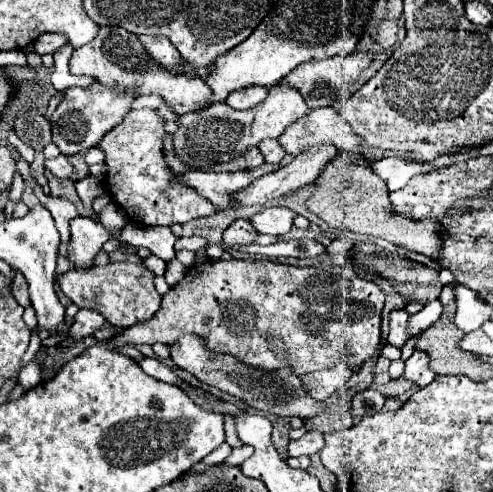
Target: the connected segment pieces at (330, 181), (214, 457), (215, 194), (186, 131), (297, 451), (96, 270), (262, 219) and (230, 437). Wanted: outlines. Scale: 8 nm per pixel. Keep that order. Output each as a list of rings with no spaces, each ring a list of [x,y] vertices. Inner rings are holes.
[[[338,151],[338,155],[328,161],[328,165],[322,169],[322,173],[314,181],[314,193],[306,199],[306,207],[330,227],[374,235],[394,243],[396,247],[404,247],[408,251],[416,251],[426,257],[432,257],[432,253],[436,253],[436,249],[440,247],[440,237],[436,239],[436,223],[412,221],[412,219],[394,215],[390,211],[386,183],[378,175],[374,175],[372,169],[364,163],[364,157],[354,151],[350,153]]]
[[[224,443],[220,449],[216,449],[216,451],[212,451],[210,455],[206,455],[200,463],[194,465],[194,469],[188,469],[186,473],[192,473],[192,475],[194,475],[194,473],[204,473],[208,467],[212,467],[212,465],[220,465],[220,463],[224,461],[224,457],[230,453],[228,449],[230,449],[230,447]],[[224,451],[226,451],[226,453],[224,453]]]
[[[264,163],[262,169],[252,169],[252,173],[208,173],[208,171],[186,171],[180,177],[176,177],[176,183],[188,185],[208,201],[212,201],[218,207],[228,207],[230,199],[236,191],[250,185],[250,181],[256,181],[256,177],[262,177],[264,173],[276,171],[280,165],[268,165]]]
[[[274,85],[256,109],[250,111],[234,111],[226,103],[210,105],[208,109],[200,109],[196,113],[180,115],[176,119],[178,129],[172,133],[174,153],[182,159],[184,165],[192,169],[204,169],[208,165],[208,135],[214,135],[214,155],[212,163],[224,163],[240,157],[248,147],[258,147],[264,139],[278,139],[286,127],[310,113],[310,107],[304,103],[300,93],[292,89],[284,89],[284,85]]]
[[[310,431],[304,437],[300,437],[298,441],[290,441],[286,451],[290,457],[302,457],[302,455],[314,455],[324,447],[324,437],[322,433]]]
[[[128,262],[109,263],[104,267],[90,267],[68,271],[64,275],[54,273],[60,291],[78,307],[88,307],[106,317],[114,327],[126,329],[148,317],[152,317],[160,309],[162,295],[154,287],[155,275],[146,269],[142,263]]]
[[[268,207],[256,213],[250,219],[250,225],[256,229],[256,233],[266,235],[284,235],[292,229],[296,213],[288,207]]]
[[[224,415],[224,428],[225,428],[226,443],[228,443],[230,447],[240,447],[240,445],[242,445],[242,441],[238,439],[235,420],[232,416]]]

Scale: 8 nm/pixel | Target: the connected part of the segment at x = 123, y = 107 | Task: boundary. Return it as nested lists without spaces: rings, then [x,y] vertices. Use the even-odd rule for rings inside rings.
[[[94,81],[90,87],[72,87],[64,91],[64,99],[56,107],[50,123],[52,123],[52,143],[60,149],[62,155],[76,155],[82,149],[90,149],[98,145],[100,137],[112,129],[112,125],[118,125],[120,119],[128,113],[128,107],[134,99],[132,91],[116,93],[114,89],[104,89],[98,81]]]

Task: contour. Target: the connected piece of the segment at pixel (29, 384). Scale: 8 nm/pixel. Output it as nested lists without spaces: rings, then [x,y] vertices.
[[[32,359],[26,367],[22,367],[22,371],[18,373],[18,383],[26,389],[36,387],[42,381],[42,371],[40,371],[40,363],[36,359]]]

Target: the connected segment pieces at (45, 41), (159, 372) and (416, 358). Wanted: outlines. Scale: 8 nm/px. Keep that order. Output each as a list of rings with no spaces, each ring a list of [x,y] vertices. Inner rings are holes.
[[[44,33],[34,41],[34,49],[38,55],[46,55],[46,53],[54,53],[60,47],[64,47],[68,43],[66,35],[58,35],[58,33]]]
[[[140,357],[140,359],[136,359],[136,363],[138,363],[138,367],[140,367],[144,373],[152,375],[154,379],[160,379],[160,381],[168,381],[168,383],[176,383],[176,385],[184,385],[184,387],[190,387],[188,383],[180,381],[180,379],[174,375],[174,371],[172,371],[170,367],[166,367],[166,365],[164,365],[162,361],[158,361],[158,359]]]
[[[414,353],[408,361],[406,361],[406,367],[404,367],[404,379],[416,383],[418,387],[426,387],[432,379],[434,379],[434,373],[430,371],[428,367],[428,357],[424,357],[422,353]]]

